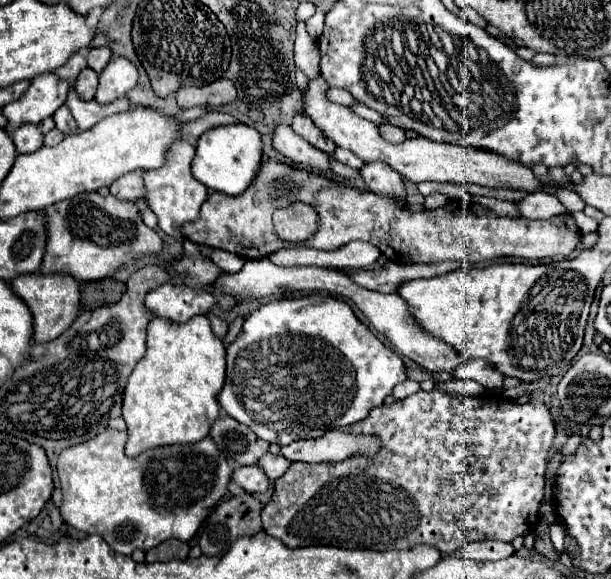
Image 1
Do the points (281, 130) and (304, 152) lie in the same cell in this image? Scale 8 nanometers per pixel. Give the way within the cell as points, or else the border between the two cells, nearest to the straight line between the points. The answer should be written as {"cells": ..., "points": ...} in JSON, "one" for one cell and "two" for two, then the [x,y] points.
{"cells":"one","points":[[305,149]]}

